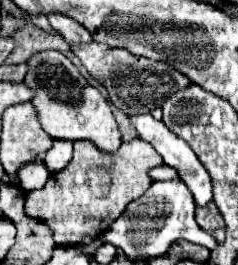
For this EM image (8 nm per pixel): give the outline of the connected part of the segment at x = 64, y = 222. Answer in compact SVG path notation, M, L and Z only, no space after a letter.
M142 138L124 140L116 152L102 152L92 140L74 142L72 162L52 174L44 188L26 194L26 212L32 218L42 218L54 230L58 246L80 242L82 236L100 236L128 206L140 198L152 184L150 170L162 166L164 160Z

